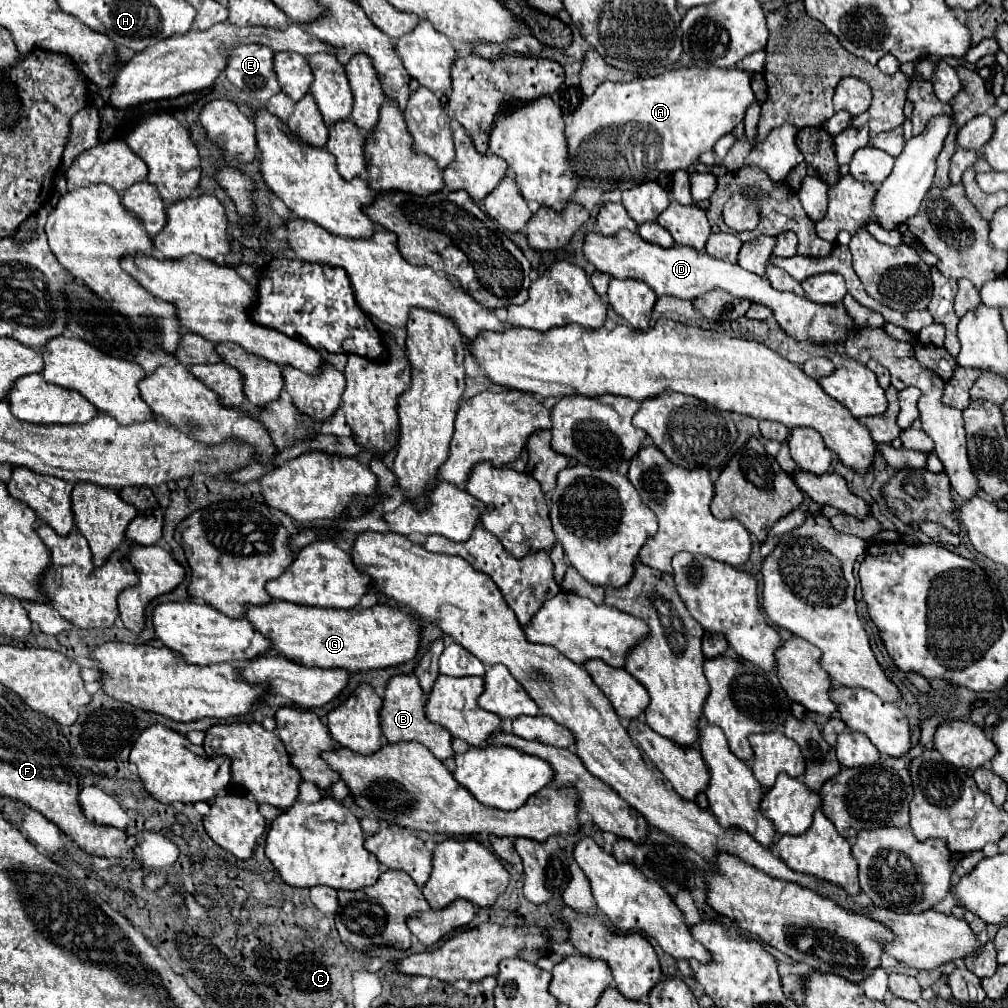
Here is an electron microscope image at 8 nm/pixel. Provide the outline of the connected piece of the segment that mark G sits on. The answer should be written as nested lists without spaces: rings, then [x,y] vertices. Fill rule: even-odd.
[[[270,601],[266,605],[250,605],[246,607],[246,619],[252,623],[256,631],[260,631],[270,643],[272,649],[294,661],[302,667],[324,667],[324,669],[346,669],[346,671],[366,671],[366,669],[382,669],[394,667],[410,661],[418,651],[418,623],[412,615],[402,613],[400,609],[392,609],[388,605],[374,605],[370,609],[354,607],[354,609],[318,609],[308,605],[296,605],[290,601]]]

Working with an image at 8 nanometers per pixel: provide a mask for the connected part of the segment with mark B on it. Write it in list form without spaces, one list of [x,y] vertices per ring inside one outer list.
[[[394,675],[386,683],[384,691],[384,705],[380,709],[380,725],[382,733],[386,735],[388,743],[398,743],[398,741],[418,741],[426,745],[440,761],[448,759],[454,755],[452,751],[452,735],[444,729],[438,727],[436,723],[430,723],[424,715],[424,703],[426,703],[426,693],[418,685],[418,679],[414,675]]]

